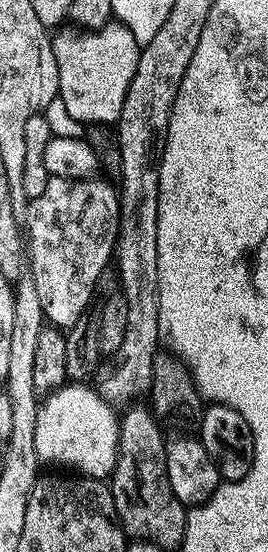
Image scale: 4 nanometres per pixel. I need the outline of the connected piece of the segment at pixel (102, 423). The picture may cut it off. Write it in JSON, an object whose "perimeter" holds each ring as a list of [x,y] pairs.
{"perimeter":[[[69,383],[50,394],[39,408],[35,447],[40,462],[67,467],[80,476],[104,480],[115,469],[119,451],[116,410],[86,384]]]}

